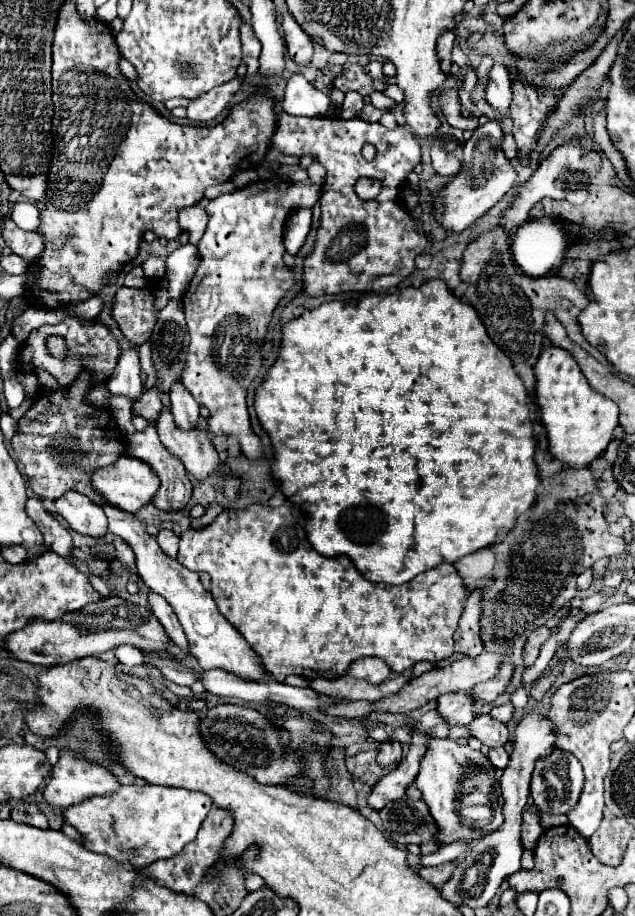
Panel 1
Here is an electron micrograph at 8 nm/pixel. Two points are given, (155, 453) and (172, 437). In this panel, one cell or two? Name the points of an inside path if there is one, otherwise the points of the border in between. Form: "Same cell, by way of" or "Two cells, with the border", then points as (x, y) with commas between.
Two cells, with the border (155, 423), (161, 444), (173, 456), (179, 457), (188, 475), (194, 480)

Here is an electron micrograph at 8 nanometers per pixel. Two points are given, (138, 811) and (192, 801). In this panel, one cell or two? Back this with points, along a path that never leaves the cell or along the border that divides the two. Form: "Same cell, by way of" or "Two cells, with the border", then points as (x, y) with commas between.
Same cell, by way of (153, 826)

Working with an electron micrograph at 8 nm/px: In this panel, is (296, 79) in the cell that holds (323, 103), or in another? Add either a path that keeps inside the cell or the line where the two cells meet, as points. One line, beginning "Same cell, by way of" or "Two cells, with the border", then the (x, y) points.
Same cell, by way of (307, 96)

